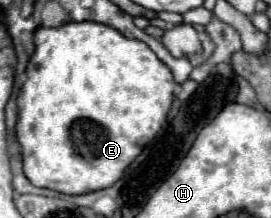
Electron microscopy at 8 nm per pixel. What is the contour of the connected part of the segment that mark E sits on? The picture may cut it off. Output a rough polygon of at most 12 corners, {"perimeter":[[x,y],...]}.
{"perimeter":[[82,21],[38,27],[16,99],[36,187],[112,187],[170,69]]}

